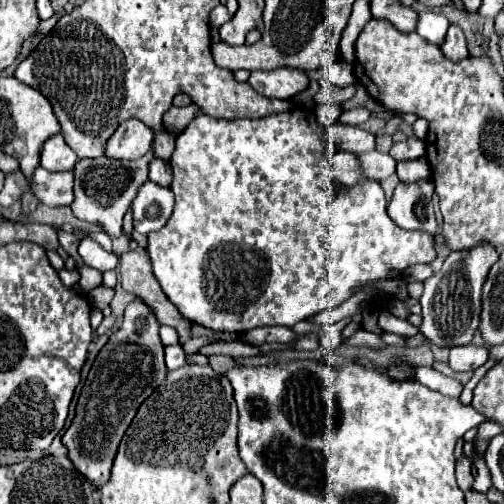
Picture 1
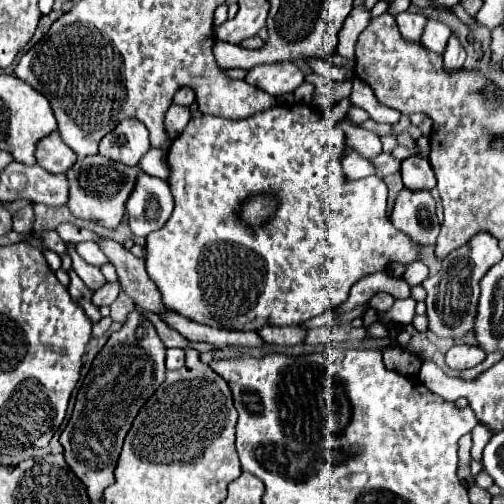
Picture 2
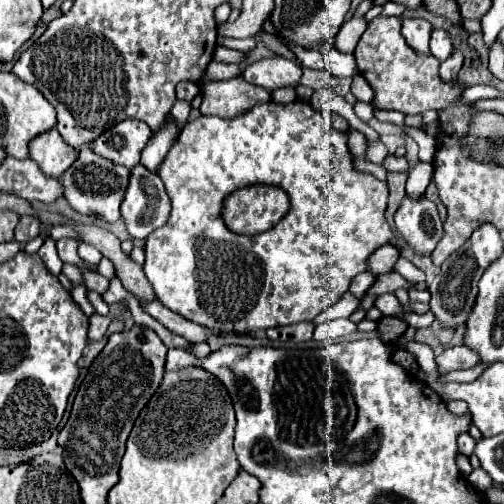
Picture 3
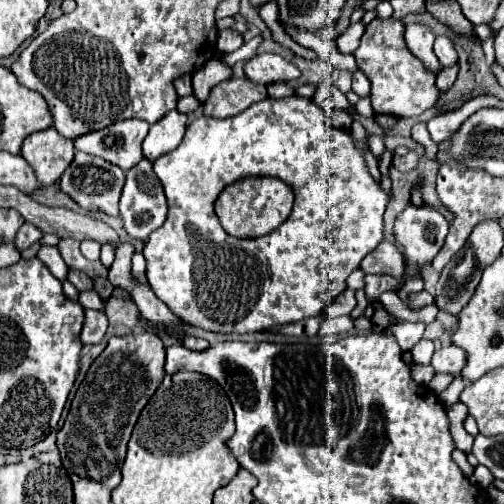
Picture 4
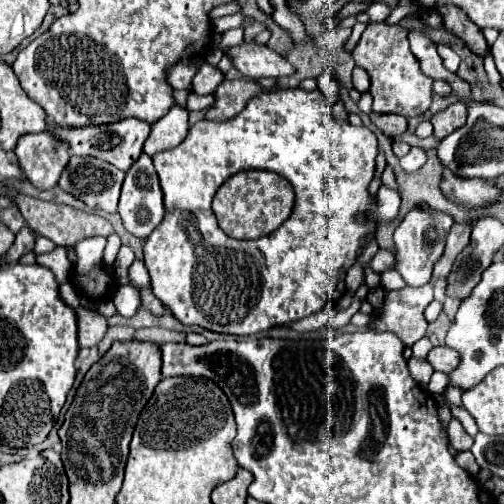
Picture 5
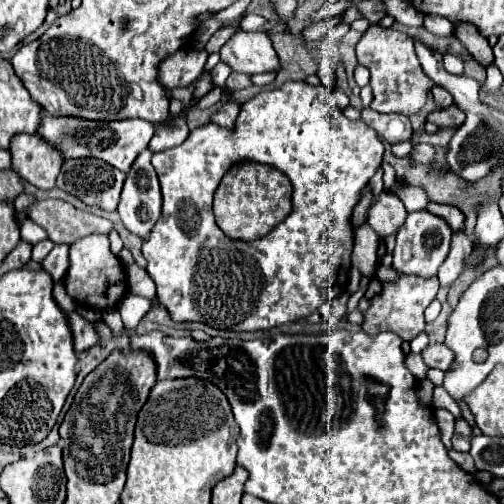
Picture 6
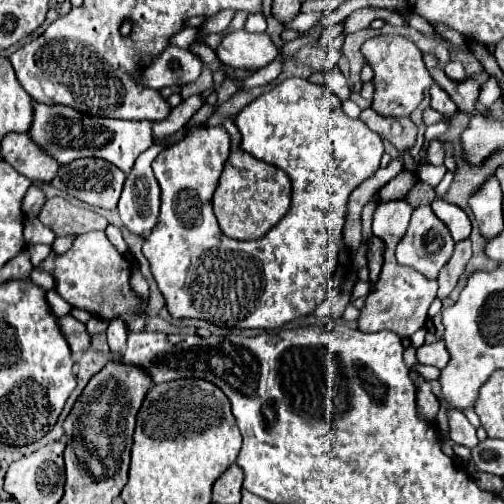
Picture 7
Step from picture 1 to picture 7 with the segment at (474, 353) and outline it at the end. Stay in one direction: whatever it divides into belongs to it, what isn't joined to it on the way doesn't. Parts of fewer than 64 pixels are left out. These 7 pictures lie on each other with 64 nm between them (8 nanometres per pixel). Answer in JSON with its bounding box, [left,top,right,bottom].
[416,340,448,368]

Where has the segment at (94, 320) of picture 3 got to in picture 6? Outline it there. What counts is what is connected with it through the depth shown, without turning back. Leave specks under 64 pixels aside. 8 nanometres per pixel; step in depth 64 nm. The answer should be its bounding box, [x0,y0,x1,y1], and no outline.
[66,312,98,352]

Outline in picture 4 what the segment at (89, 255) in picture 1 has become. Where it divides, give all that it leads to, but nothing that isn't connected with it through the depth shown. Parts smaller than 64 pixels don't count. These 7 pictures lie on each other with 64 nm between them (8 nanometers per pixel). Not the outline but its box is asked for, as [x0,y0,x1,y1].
[80,240,102,262]

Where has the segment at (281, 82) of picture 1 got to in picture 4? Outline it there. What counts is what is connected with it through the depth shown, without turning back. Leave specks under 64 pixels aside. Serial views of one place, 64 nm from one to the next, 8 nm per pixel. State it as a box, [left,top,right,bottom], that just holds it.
[244,54,300,84]

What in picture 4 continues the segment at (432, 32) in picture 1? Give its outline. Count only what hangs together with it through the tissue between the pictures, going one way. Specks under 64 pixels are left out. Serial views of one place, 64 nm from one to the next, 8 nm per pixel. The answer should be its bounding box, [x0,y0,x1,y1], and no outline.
[434,36,458,68]

